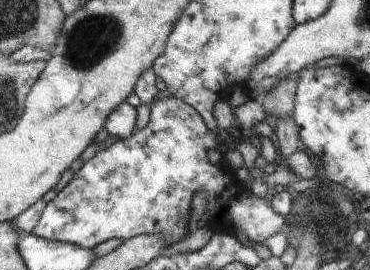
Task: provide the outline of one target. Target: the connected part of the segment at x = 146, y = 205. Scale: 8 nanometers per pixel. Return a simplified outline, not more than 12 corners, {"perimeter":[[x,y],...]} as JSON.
{"perimeter":[[178,98],[99,150],[32,235],[84,248],[187,235],[206,193],[214,232],[265,244],[284,216],[208,151]]}

